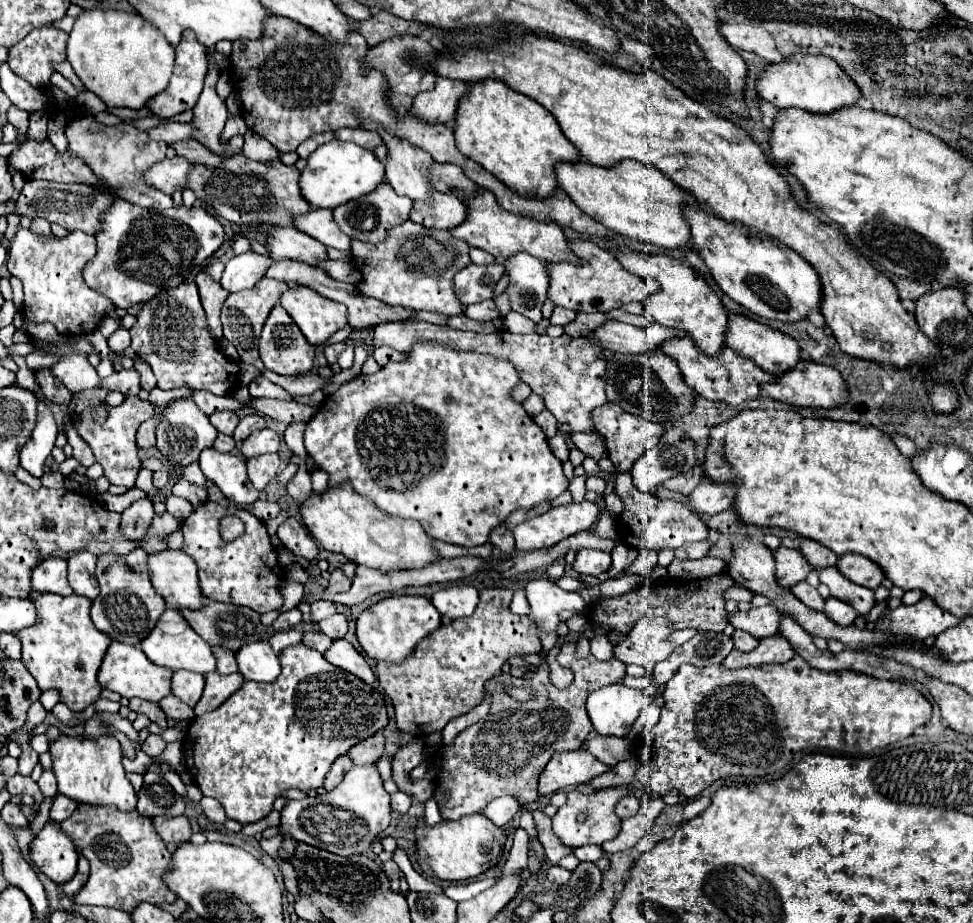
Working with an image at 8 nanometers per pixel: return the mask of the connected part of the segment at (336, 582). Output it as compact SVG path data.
M334 569L332 575L330 575L330 581L328 581L328 591L334 591L334 593L342 593L342 591L348 591L352 585L352 579L348 579L342 569Z

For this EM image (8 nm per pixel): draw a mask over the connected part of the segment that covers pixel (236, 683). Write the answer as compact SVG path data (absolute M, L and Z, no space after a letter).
M216 671L208 673L204 693L200 701L194 705L194 713L202 715L218 709L234 691L242 687L242 683L244 683L244 677L240 673L232 673L232 675L220 675Z

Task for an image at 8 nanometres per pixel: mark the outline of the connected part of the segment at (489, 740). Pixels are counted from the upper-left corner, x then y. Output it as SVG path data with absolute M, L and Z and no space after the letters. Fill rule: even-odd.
M564 645L558 653L558 663L572 669L574 681L568 689L556 689L548 677L548 665L540 663L530 677L514 679L512 675L498 673L486 685L486 695L492 697L490 711L484 721L462 731L452 745L428 747L428 763L434 769L436 801L440 805L442 819L460 819L482 811L492 799L510 795L520 807L526 807L538 799L538 775L556 751L580 749L586 737L592 733L592 723L586 713L586 697L606 685L624 679L624 663L616 657L610 661L598 661L588 655L586 659L576 657L576 645ZM500 681L506 685L532 687L536 699L518 703L502 691ZM442 769L442 771L440 771ZM444 793L444 795L442 795Z

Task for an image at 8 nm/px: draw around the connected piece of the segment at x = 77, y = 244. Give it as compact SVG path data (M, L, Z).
M20 227L20 231L16 233L16 239L10 243L6 267L24 285L24 295L26 295L24 309L22 309L24 317L34 323L50 321L56 325L58 333L66 335L66 337L84 337L84 335L92 333L100 325L100 321L104 319L106 309L112 307L110 299L92 291L82 279L82 269L94 255L96 255L96 239L92 235L82 233L82 231L72 231L66 239L54 239L54 235L50 235L48 241L42 241L36 233L32 233L32 229Z

